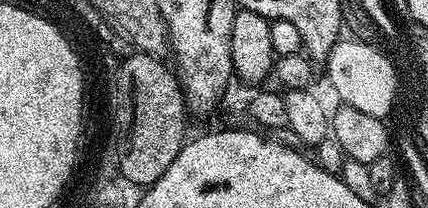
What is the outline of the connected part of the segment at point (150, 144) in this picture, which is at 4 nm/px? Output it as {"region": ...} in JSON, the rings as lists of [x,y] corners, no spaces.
{"region":[[[133,53],[133,63],[129,63],[129,71],[133,71],[133,79],[137,79],[137,131],[133,131],[129,165],[135,171],[145,171],[145,175],[131,176],[142,182],[157,179],[157,175],[163,177],[161,170],[164,170],[165,164],[169,163],[169,159],[175,161],[187,142],[185,92],[181,90],[181,80],[171,70],[170,64],[161,62],[165,61],[156,55]]]}

